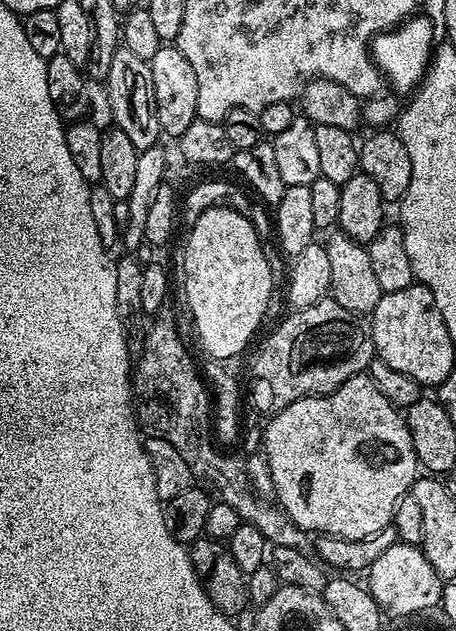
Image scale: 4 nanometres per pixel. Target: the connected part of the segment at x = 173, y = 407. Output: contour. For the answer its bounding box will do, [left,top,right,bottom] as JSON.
[132,314,248,501]

